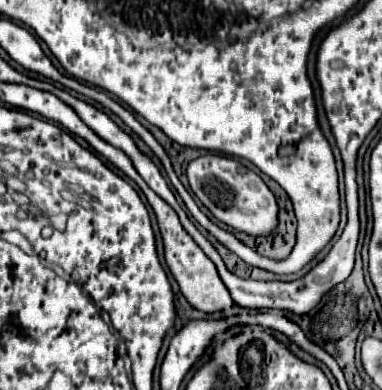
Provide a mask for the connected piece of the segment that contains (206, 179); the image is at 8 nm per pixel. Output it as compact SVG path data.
M206 153L188 163L186 177L194 195L202 201L210 213L220 219L222 223L230 225L236 231L246 231L250 235L266 235L270 229L276 227L278 205L272 191L266 183L240 161L216 153Z

